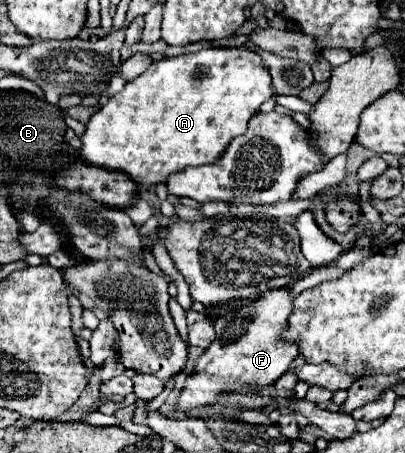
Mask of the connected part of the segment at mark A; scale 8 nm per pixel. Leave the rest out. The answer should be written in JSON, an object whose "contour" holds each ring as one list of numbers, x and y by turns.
{"contour":[[207,47,207,49,201,49,197,53,187,53,187,55,177,55,177,57,163,57,159,61,153,61,149,65,149,69,135,77,133,81,127,81,123,91,113,95,87,123,87,131,85,135,81,137,83,141,83,149,81,149,81,155,85,157,85,161,89,161,91,165,97,165,97,167,105,167,105,169,111,169,111,171,123,171,127,173,135,183,139,185,151,185,151,183,159,183,159,181,167,181,167,177,175,171,181,171,189,165,205,165,205,163,213,163,217,161,225,147,231,143,231,139,235,139,237,135,245,133,247,129,247,121,259,111,261,103,267,101,269,97,273,95,273,87,271,87,271,75,269,75,269,69,263,65,263,59,259,53,251,51,251,49,245,49,243,47]]}

